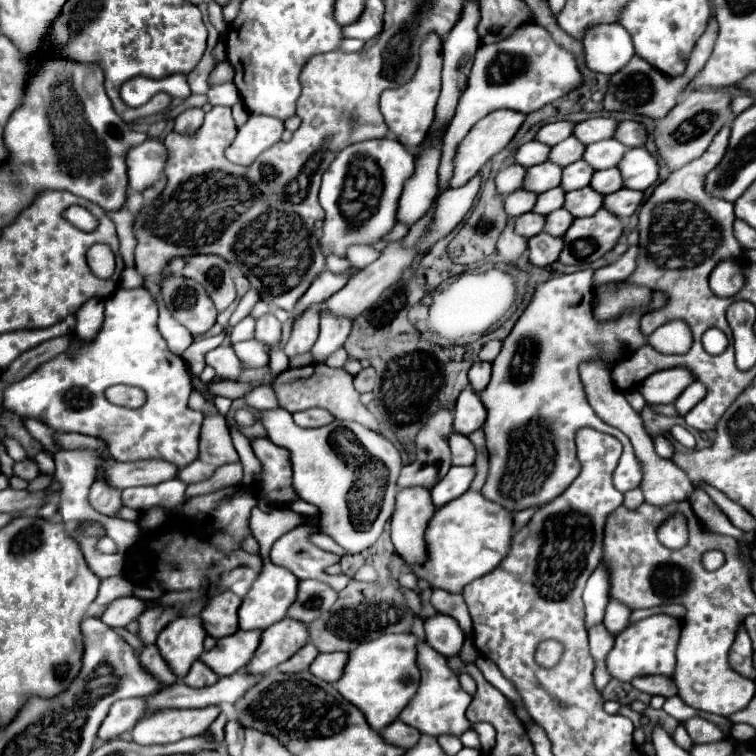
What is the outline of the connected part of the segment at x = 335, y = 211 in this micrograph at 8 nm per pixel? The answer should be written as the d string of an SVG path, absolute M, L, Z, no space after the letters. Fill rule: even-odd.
M366 140L346 146L322 176L320 206L326 216L320 246L324 252L346 258L346 248L352 244L380 242L398 222L398 200L412 172L414 156L398 140Z

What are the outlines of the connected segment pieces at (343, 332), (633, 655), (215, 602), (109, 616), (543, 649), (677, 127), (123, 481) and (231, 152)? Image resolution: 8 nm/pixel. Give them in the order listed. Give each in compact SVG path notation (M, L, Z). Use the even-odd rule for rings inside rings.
M322 314L320 316L320 336L312 348L312 364L322 364L330 354L344 346L350 334L350 320L338 320L336 316Z
M656 614L640 622L634 622L632 626L628 626L624 632L616 636L616 644L606 658L606 666L610 674L622 682L630 682L634 676L644 676L644 674L672 676L676 666L674 652L678 646L680 630L682 630L682 622L666 614Z
M230 590L212 596L208 604L204 606L204 612L200 614L208 634L214 638L224 638L224 636L234 634L238 630L240 604L242 600Z
M128 596L128 598L116 598L102 614L102 620L116 628L126 628L132 620L138 620L140 614L148 608L148 602L140 600L140 598L134 598L134 596Z
M545 640L539 644L535 653L535 660L540 666L551 668L557 664L562 653L562 645L554 640Z
M694 90L694 92L684 94L684 100L678 102L668 112L668 116L658 122L656 132L654 132L658 152L672 170L678 170L678 168L686 166L692 158L698 158L710 146L710 142L720 132L720 128L734 120L734 114L730 110L730 102L732 102L730 92L722 92L722 90L700 92L700 90Z
M136 460L136 462L120 462L110 464L108 482L116 488L130 486L152 486L178 476L176 464L166 460Z
M250 116L248 122L238 128L238 136L226 148L226 158L234 164L252 164L266 148L280 142L284 122L272 116Z

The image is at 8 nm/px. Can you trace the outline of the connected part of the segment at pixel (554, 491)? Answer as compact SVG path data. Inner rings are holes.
M592 268L580 270L552 278L536 288L532 302L504 338L502 350L492 364L492 380L482 392L482 402L488 410L484 432L490 454L490 474L482 494L510 512L544 506L576 480L581 464L576 458L574 436L584 426L608 432L622 442L624 452L614 472L614 486L620 492L628 492L642 482L642 462L636 458L630 440L618 428L602 422L590 408L578 378L578 366L600 358L612 368L622 358L622 350L626 350L626 354L638 350L644 344L644 336L638 328L640 316L664 308L666 294L654 290L648 306L634 308L632 312L626 310L614 320L598 322L592 316L592 276ZM572 380L576 380L576 384L572 384Z

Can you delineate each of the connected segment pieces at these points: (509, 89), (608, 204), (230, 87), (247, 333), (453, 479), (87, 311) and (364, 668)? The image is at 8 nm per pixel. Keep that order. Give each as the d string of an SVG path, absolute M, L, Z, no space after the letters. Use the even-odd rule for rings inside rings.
M526 24L518 28L510 38L500 40L498 44L480 46L476 52L476 60L473 61L466 92L460 96L456 116L442 140L442 158L438 172L440 194L448 190L448 180L452 176L452 158L454 158L452 148L460 144L460 140L470 132L470 128L480 118L500 108L516 110L522 114L534 112L562 98L564 94L580 88L582 84L584 78L576 66L574 54L558 46L552 40L552 36L538 24Z
M622 188L620 192L612 192L604 198L604 208L614 212L618 218L626 220L642 204L642 198L644 198L644 192Z
M224 82L224 84L214 84L208 90L208 102L212 106L220 104L220 106L234 106L240 100L238 90L232 82Z
M244 318L242 322L238 322L234 328L232 328L232 334L230 334L230 338L232 340L236 340L236 336L238 336L238 340L250 340L250 338L254 338L254 324L256 324L256 320L254 318Z
M452 466L448 476L444 476L444 480L440 480L430 492L434 506L440 508L440 506L448 504L450 500L462 496L470 488L474 476L476 476L474 466Z
M88 300L88 304L84 304L76 312L76 320L76 338L82 344L90 344L96 338L96 332L100 330L104 320L104 300Z
M414 634L380 636L368 644L350 652L350 660L342 678L336 682L338 692L356 708L360 708L374 730L382 730L392 724L404 706L412 700L420 684L420 670L416 664L416 644L420 640Z

